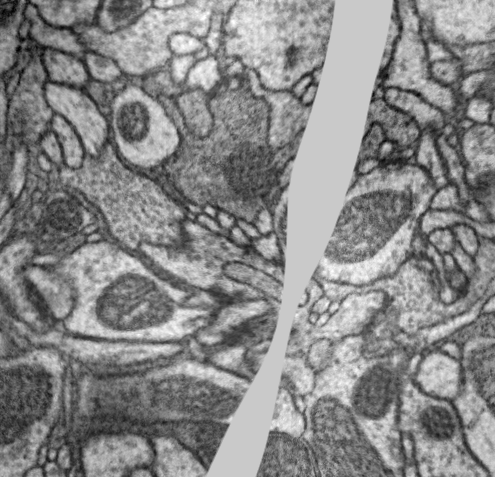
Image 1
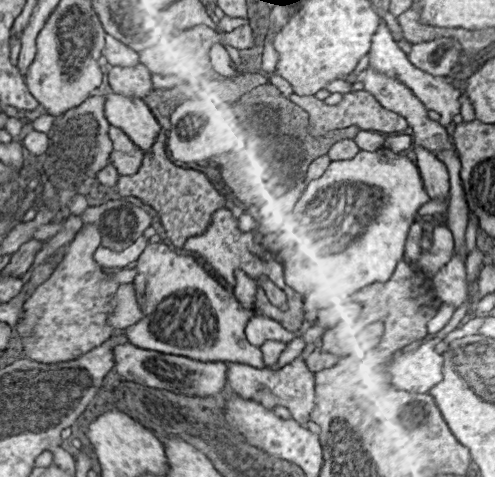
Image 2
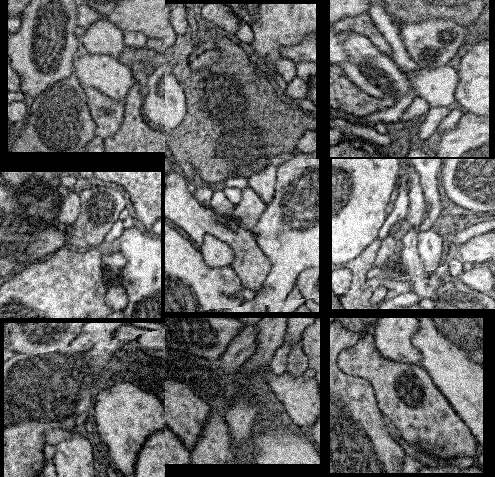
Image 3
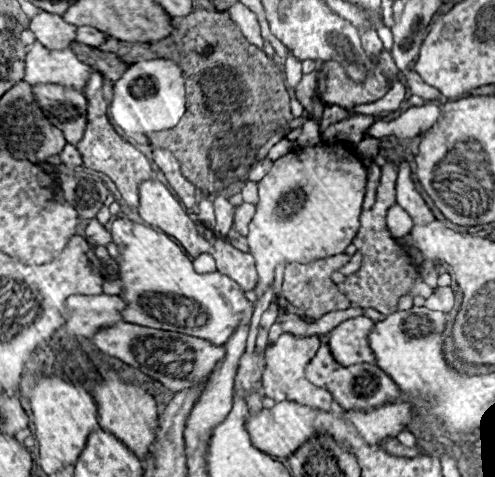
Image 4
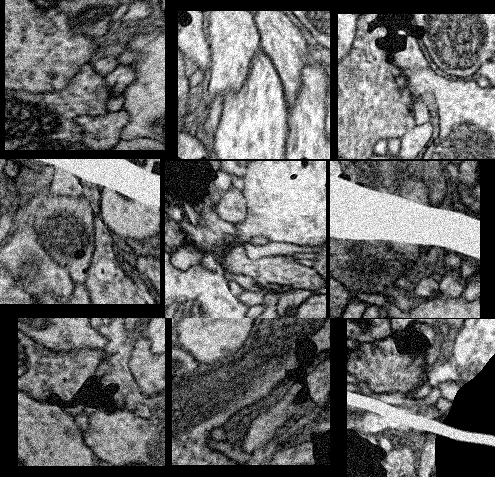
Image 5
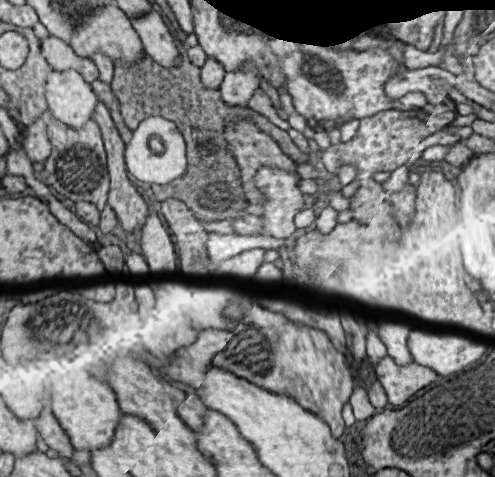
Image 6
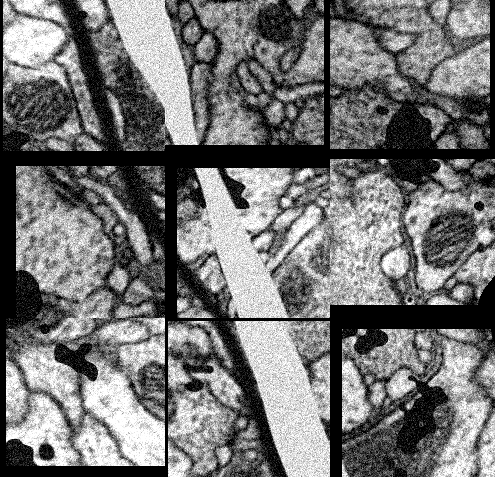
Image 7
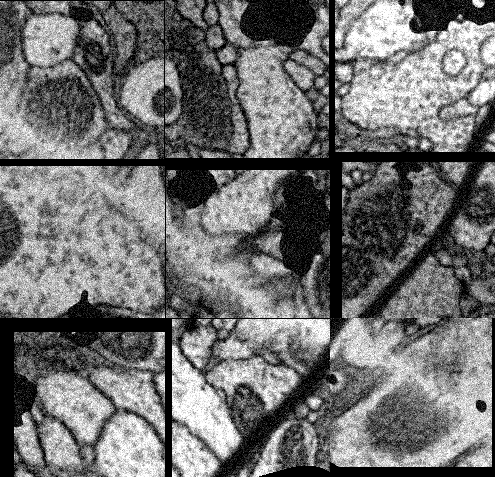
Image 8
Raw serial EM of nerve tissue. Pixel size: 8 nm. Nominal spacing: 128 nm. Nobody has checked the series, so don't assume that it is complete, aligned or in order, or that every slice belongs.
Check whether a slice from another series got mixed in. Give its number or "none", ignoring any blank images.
none

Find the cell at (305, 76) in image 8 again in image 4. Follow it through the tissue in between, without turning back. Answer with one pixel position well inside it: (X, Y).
(243, 17)

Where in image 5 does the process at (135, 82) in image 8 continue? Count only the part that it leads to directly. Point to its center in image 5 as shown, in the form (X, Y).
(142, 215)

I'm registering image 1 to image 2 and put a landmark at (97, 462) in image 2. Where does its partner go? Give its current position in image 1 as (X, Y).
(72, 471)

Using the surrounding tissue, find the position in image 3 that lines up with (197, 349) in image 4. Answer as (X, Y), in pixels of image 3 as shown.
(229, 335)

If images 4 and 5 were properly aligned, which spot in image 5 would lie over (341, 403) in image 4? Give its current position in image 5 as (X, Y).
(159, 388)

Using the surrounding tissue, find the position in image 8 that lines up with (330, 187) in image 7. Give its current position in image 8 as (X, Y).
(377, 181)

